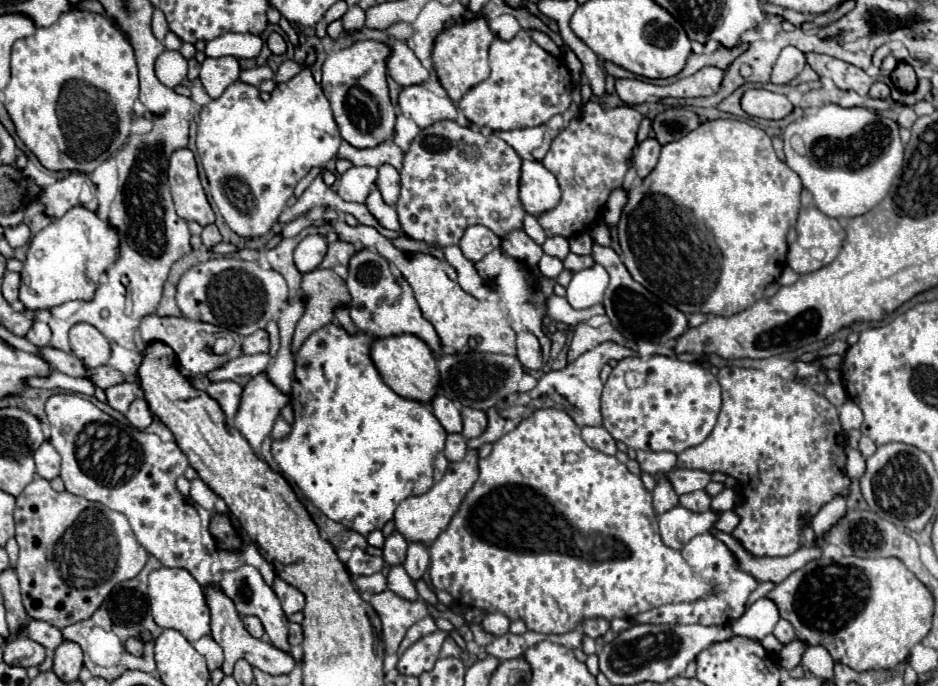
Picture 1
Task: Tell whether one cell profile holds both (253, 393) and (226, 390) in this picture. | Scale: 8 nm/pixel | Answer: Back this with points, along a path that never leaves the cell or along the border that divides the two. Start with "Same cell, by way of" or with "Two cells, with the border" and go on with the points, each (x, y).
Two cells, with the border (234, 420), (236, 414), (238, 413), (238, 408), (240, 407), (241, 397), (244, 391), (244, 385)

